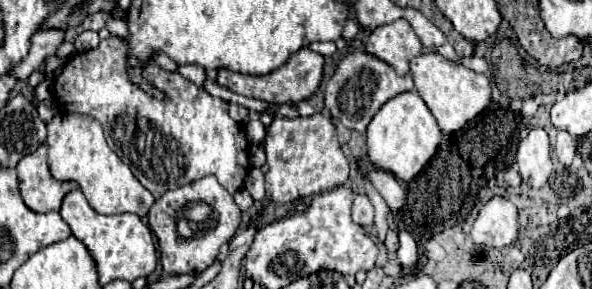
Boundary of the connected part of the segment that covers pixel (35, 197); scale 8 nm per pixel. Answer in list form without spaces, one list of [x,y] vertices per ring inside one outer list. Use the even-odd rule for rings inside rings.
[[[47,144],[27,154],[17,164],[19,190],[25,206],[33,212],[59,212],[67,192],[75,190],[75,182],[59,182],[51,176],[47,164]]]

